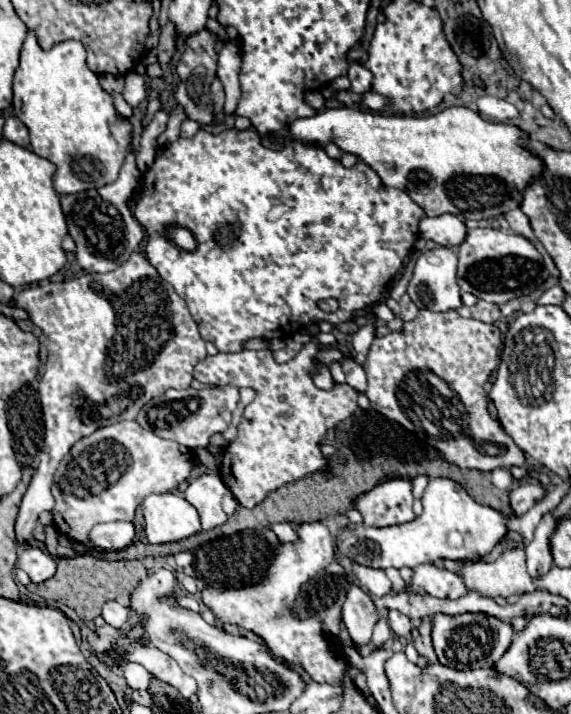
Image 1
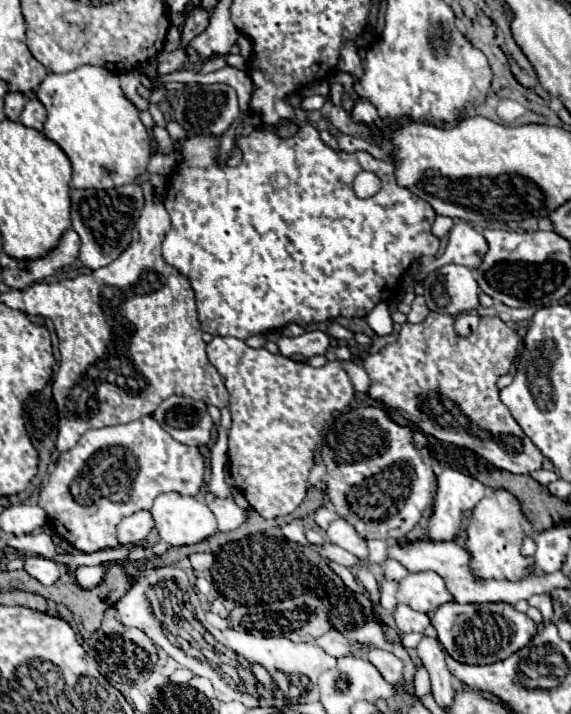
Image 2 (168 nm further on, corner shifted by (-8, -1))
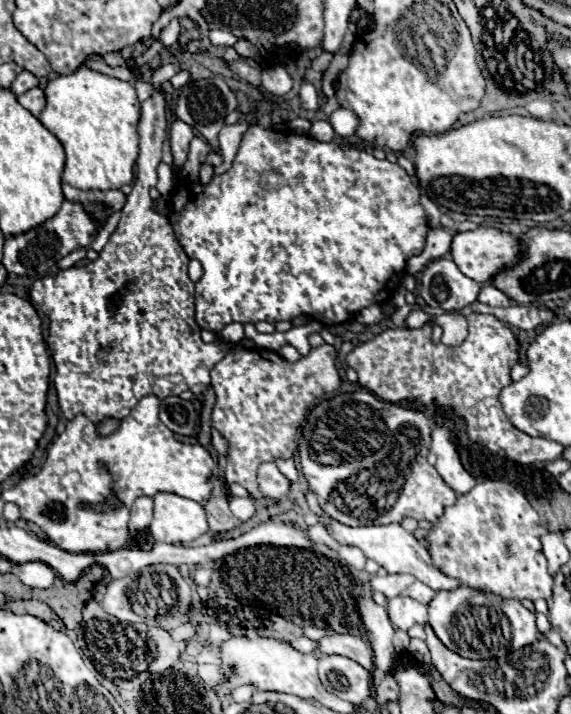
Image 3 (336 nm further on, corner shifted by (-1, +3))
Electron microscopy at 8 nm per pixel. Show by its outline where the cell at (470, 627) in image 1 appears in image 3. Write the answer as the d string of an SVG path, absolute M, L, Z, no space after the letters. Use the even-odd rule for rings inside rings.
M458 587L454 591L438 591L428 603L430 627L436 637L454 653L468 659L498 659L514 649L530 645L538 639L534 613L518 599L504 599L496 593Z

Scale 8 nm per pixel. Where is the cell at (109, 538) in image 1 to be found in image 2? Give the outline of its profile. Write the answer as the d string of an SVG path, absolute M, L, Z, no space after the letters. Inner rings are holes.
M137 511L125 517L117 529L117 537L121 545L139 545L145 541L149 531L155 527L155 521L149 511Z

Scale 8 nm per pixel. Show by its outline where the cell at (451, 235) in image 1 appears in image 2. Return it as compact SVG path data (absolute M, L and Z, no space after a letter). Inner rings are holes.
M459 223L449 231L449 245L445 253L439 257L422 257L419 273L414 276L415 284L422 282L433 269L439 269L447 263L459 263L469 269L477 269L481 265L483 255L487 253L485 237L475 231L467 223Z

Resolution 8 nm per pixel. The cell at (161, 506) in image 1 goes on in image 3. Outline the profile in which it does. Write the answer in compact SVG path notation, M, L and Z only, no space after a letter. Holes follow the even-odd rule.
M154 495L154 517L150 533L162 543L188 543L208 531L206 511L200 503L174 495Z

